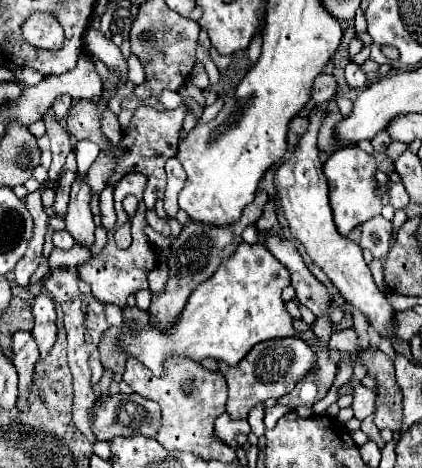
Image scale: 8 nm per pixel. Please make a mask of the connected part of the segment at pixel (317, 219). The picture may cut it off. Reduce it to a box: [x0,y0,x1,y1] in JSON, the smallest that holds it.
[274,109,394,335]

